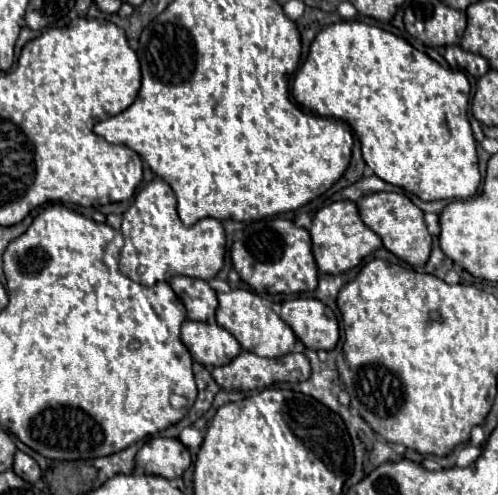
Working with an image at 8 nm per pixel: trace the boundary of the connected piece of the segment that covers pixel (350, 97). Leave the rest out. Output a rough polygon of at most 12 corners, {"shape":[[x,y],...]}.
{"shape":[[361,21],[293,81],[423,201],[482,184],[468,78]]}

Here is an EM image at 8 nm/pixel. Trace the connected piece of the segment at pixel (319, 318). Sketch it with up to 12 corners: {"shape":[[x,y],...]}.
{"shape":[[289,299],[281,319],[307,349],[331,351],[333,311],[317,299]]}

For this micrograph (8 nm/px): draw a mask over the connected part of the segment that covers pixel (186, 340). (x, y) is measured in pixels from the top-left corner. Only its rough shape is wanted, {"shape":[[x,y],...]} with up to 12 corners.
{"shape":[[185,321],[181,341],[205,367],[233,361],[241,347],[221,325]]}

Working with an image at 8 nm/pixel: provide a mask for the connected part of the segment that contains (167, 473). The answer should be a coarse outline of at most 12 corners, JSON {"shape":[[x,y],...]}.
{"shape":[[153,437],[137,451],[149,475],[181,477],[191,455],[179,439]]}

